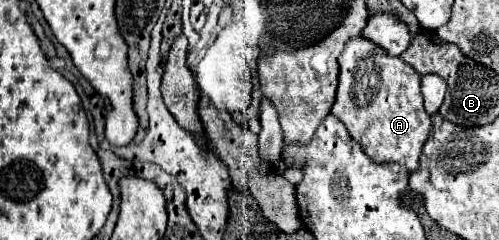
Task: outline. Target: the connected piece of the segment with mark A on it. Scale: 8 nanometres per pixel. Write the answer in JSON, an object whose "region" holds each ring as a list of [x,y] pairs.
{"region":[[[355,38],[339,56],[339,88],[331,114],[337,116],[349,130],[363,152],[377,164],[397,162],[409,172],[419,168],[421,148],[429,136],[431,120],[423,108],[423,96],[419,90],[421,74],[417,74],[403,60],[385,54],[377,44]]]}

